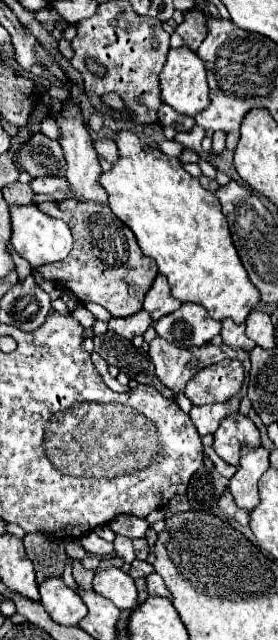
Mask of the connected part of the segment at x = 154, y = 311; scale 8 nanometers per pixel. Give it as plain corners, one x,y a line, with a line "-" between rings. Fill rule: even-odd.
158,275
150,287
150,291
146,293
144,299
144,309
150,313
150,317
154,321
158,321
164,315
170,315
172,311
176,311
182,303
178,299
174,299
170,295
170,287
164,275

